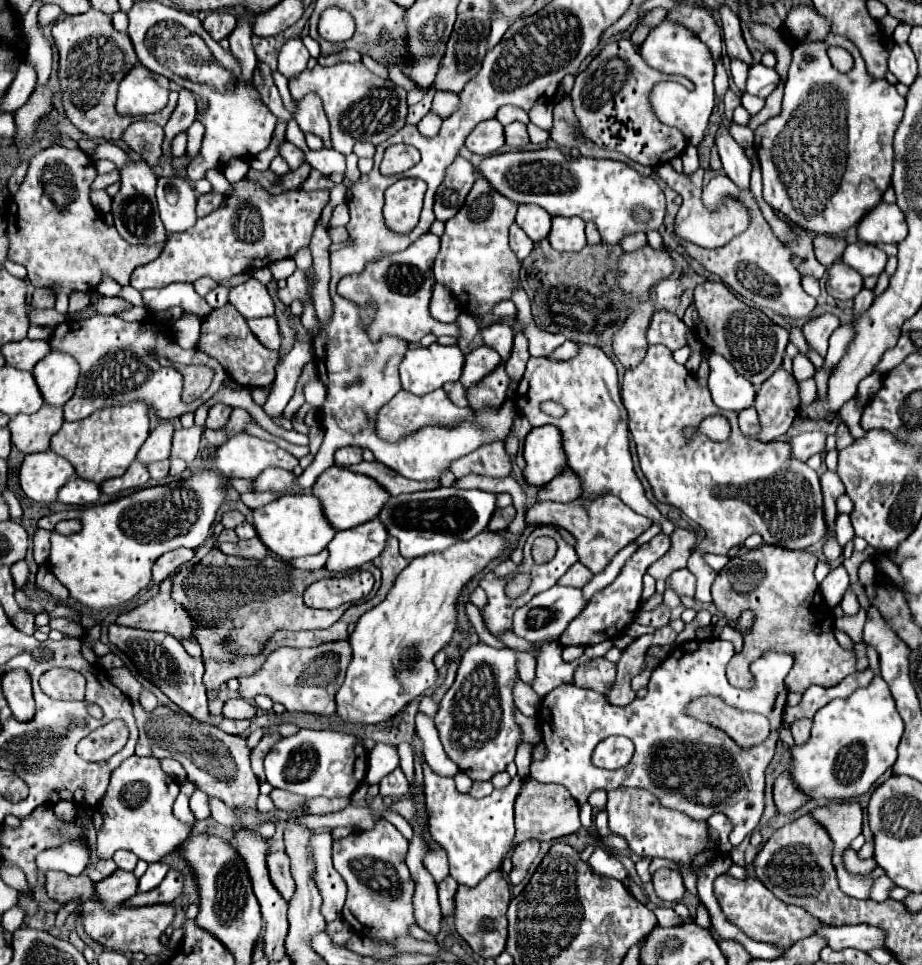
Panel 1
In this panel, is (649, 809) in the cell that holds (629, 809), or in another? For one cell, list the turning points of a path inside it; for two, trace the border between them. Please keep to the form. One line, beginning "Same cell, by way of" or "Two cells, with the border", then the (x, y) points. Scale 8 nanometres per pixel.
Same cell, by way of (639, 811)

